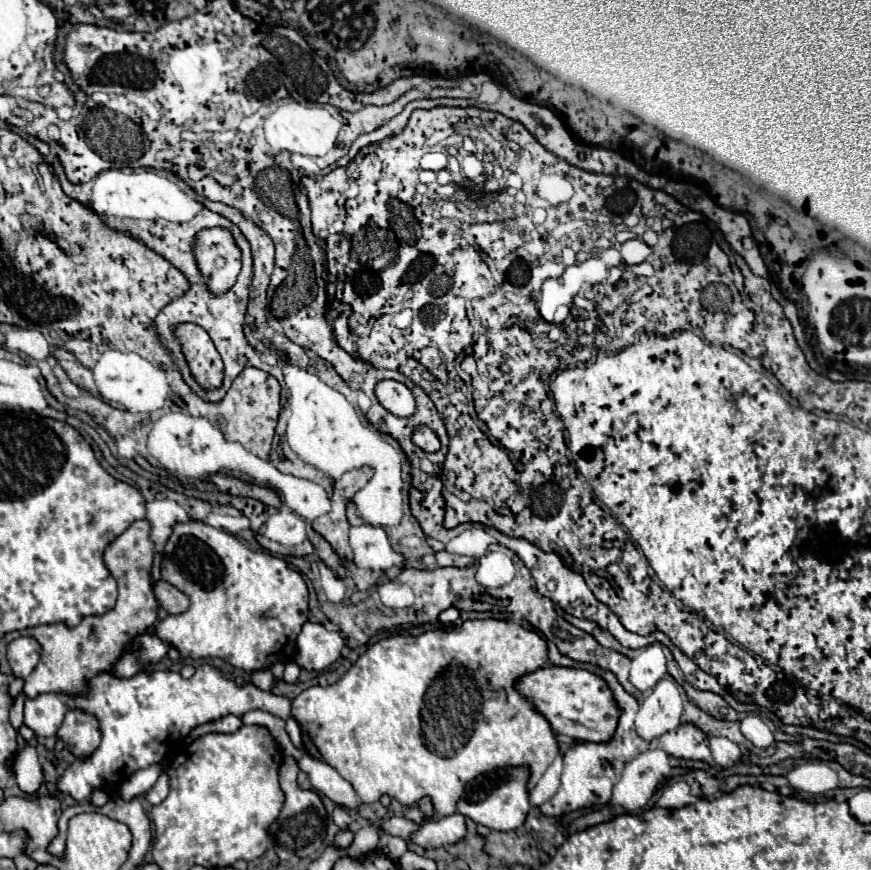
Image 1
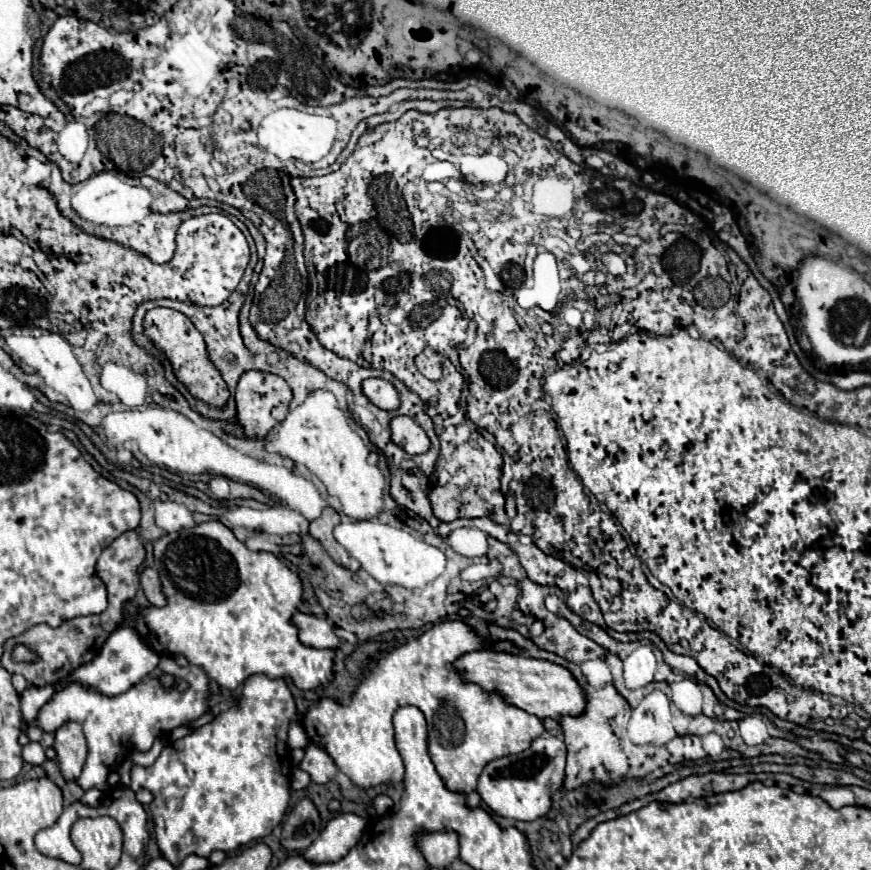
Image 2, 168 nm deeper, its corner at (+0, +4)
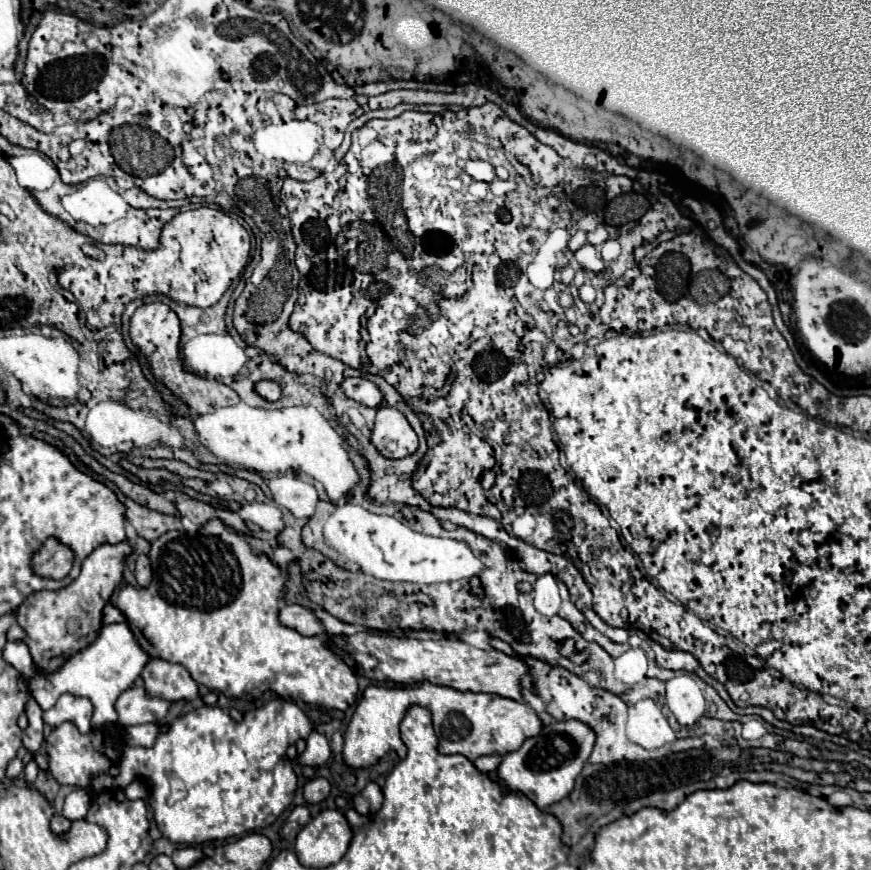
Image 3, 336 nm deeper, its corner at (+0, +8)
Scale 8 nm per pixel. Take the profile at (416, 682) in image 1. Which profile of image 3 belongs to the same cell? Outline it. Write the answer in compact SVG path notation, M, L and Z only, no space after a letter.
M427 680L419 686L369 686L365 688L345 732L345 764L351 768L369 768L387 752L397 752L397 756L404 759L407 748L401 740L399 722L412 705L425 706L431 712L441 754L461 754L471 762L479 756L503 756L515 752L527 738L537 736L543 728L533 708L493 694L461 692L449 686L431 684Z

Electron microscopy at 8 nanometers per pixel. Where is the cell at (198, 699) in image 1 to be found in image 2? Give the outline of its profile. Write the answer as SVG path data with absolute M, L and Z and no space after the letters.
M189 666L189 688L179 692L177 688L165 690L157 678L145 678L139 684L131 686L127 692L107 698L99 692L91 692L81 684L69 684L61 692L53 694L53 698L39 710L35 724L45 732L55 732L63 722L79 722L83 724L83 734L89 740L89 760L83 766L77 784L83 790L111 788L107 778L117 768L117 754L131 754L133 750L149 750L157 736L171 732L173 728L199 718L207 712L207 694L209 694L209 678L197 666Z

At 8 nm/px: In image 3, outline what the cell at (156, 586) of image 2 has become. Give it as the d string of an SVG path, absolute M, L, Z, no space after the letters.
M139 556L137 558L137 566L135 566L135 578L139 582L141 588L147 588L151 584L151 562L147 556Z

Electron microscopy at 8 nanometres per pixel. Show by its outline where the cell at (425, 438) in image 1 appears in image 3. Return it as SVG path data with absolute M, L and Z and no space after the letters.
M381 406L371 432L371 442L387 458L405 458L419 448L419 438L397 408Z

